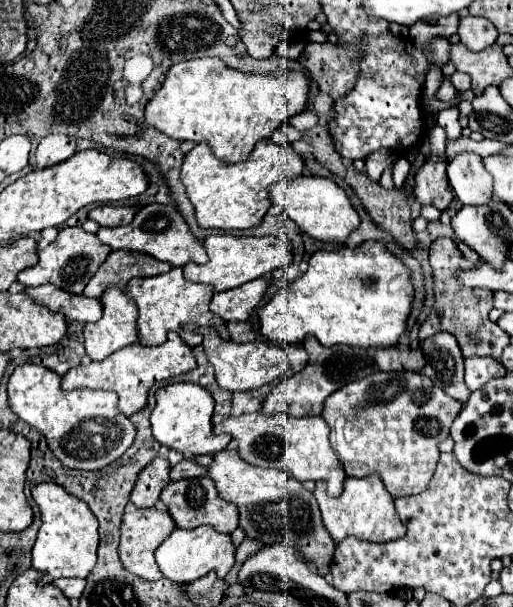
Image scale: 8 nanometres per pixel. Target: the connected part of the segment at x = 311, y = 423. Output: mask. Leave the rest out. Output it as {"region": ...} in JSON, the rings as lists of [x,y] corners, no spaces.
{"region":[[[258,411],[240,417],[226,417],[222,423],[214,425],[214,433],[230,433],[238,441],[240,457],[250,465],[288,469],[298,481],[326,481],[330,497],[342,493],[346,473],[330,447],[330,427],[322,417],[292,417],[288,413],[270,417]]]}

